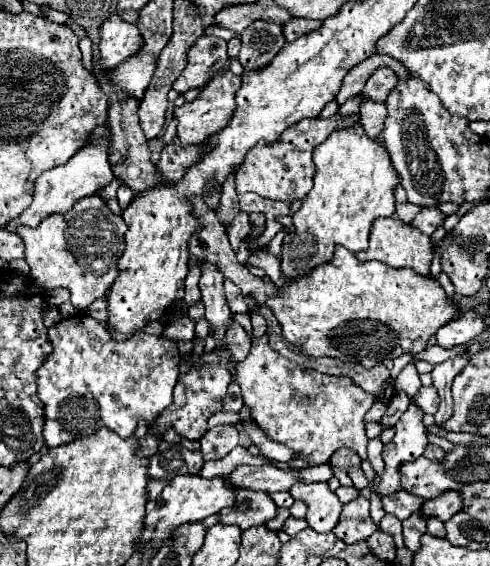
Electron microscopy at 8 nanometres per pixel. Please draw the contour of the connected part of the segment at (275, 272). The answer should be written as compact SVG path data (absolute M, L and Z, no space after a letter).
M264 250L264 254L258 254L258 256L250 256L250 260L248 260L252 266L258 266L258 268L262 268L264 272L266 272L266 276L270 276L270 280L272 282L278 282L280 280L280 256L276 256L276 254L272 254L272 252L268 252L268 250Z

